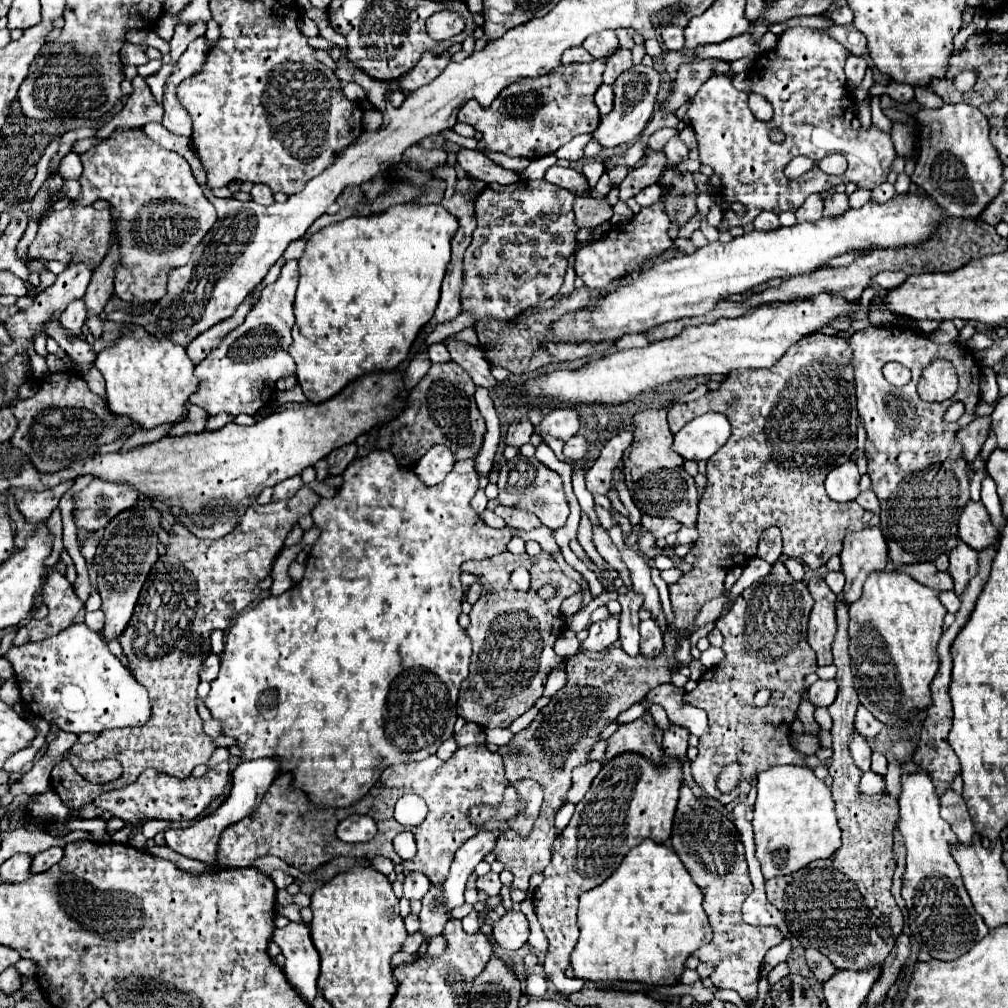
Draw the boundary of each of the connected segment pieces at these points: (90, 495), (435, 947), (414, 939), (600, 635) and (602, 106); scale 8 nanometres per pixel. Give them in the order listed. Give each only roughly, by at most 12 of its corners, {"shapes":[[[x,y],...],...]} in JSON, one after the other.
{"shapes":[[[95,477],[73,495],[79,537],[133,507],[131,485]],[[435,935],[427,943],[425,955],[415,955],[421,957],[437,957],[445,951],[445,935]],[[421,933],[409,935],[401,951],[415,955],[425,939]],[[619,615],[589,625],[581,649],[603,651],[619,639]],[[603,83],[595,93],[601,115],[613,109],[613,87]]]}

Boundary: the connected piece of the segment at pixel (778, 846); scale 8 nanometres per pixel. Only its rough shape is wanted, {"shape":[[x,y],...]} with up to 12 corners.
{"shape":[[813,769],[759,773],[755,845],[765,879],[841,847]]}

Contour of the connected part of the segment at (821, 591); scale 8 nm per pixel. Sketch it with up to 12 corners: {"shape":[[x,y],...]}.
{"shape":[[821,577],[807,585],[815,605],[807,641],[831,665],[835,593]]}

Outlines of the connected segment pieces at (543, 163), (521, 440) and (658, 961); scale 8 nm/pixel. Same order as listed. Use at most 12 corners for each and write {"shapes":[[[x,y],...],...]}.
{"shapes":[[[555,155],[531,161],[519,171],[523,181],[543,179],[545,171],[557,161]],[[531,421],[513,423],[505,435],[505,445],[515,449],[529,443]],[[677,853],[579,897],[575,977],[673,985],[709,943]]]}

